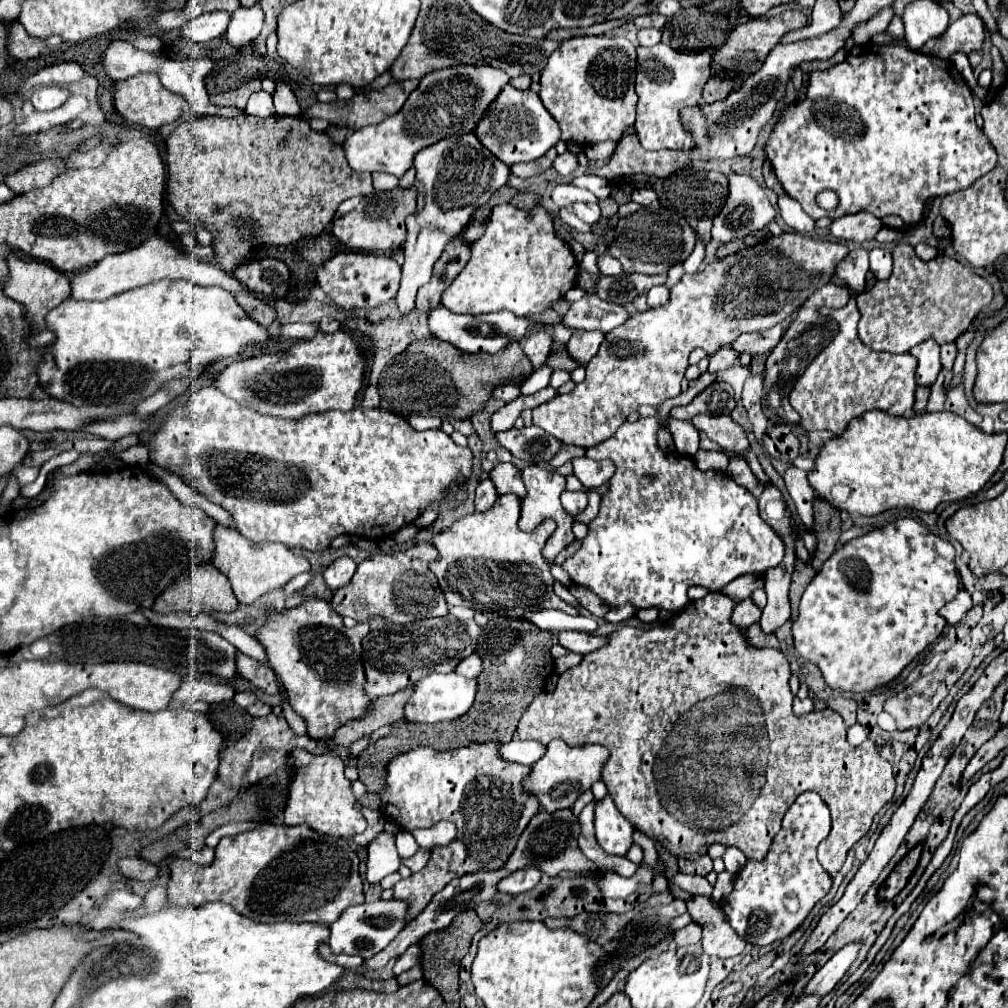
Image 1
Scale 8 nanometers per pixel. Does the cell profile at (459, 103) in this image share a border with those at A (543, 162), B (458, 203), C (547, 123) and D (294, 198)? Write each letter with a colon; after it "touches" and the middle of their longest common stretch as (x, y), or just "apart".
A: apart
B: touches (439, 140)
C: touches (488, 106)
D: touches (348, 163)

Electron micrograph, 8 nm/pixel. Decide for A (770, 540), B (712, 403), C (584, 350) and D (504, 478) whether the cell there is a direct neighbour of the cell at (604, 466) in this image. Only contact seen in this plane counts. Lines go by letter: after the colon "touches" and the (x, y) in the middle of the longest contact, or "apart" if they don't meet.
A: touches (607, 459)
B: apart
C: apart
D: apart

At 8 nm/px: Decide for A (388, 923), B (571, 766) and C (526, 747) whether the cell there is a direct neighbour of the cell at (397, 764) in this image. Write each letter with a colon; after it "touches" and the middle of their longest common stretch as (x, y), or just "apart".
A: touches (406, 908)
B: touches (525, 792)
C: touches (507, 760)

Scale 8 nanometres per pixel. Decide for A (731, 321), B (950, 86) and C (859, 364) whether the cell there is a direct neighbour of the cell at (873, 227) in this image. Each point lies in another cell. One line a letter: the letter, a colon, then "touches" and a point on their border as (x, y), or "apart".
A: touches (837, 240)
B: touches (858, 212)
C: apart

